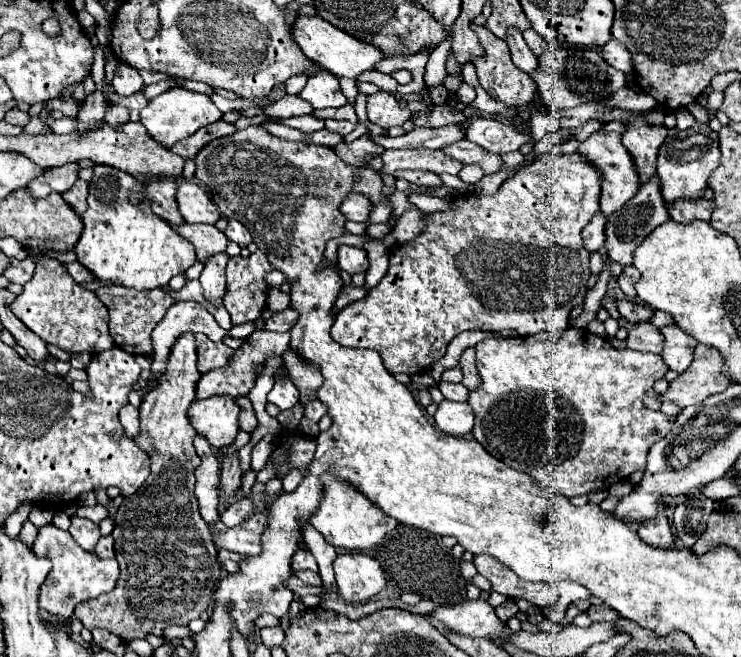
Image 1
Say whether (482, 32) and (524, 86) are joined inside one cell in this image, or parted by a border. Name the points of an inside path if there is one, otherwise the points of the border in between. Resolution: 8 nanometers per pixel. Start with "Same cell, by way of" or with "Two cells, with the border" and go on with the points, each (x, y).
Same cell, by way of (519, 76), (524, 78)

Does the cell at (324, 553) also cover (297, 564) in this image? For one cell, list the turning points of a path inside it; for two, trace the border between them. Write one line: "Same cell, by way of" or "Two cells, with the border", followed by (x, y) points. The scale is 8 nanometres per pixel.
Two cells, with the border (304, 546), (308, 550), (310, 550), (310, 552), (312, 552), (312, 554), (314, 555), (314, 558), (316, 558), (316, 562), (319, 566), (319, 573)

